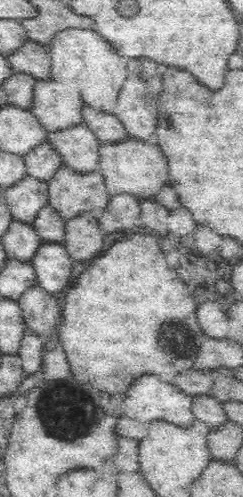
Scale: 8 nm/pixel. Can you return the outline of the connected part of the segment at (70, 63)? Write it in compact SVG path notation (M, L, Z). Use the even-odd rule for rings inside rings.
M69 28L53 33L46 44L50 61L50 80L73 83L79 89L82 103L91 108L111 114L117 93L124 85L125 57L119 57L107 41L103 41L95 30Z

